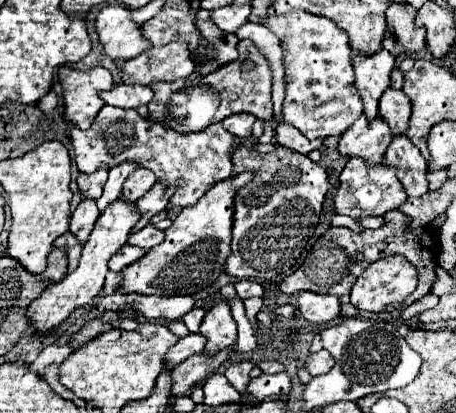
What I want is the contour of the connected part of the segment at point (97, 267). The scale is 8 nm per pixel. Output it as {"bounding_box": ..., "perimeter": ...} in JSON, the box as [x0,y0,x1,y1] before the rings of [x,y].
{"bounding_box":[25,200,139,336],"perimeter":[[[115,200],[95,222],[95,228],[89,236],[89,240],[83,244],[81,250],[81,258],[79,258],[79,266],[75,272],[67,274],[61,282],[53,284],[49,290],[45,290],[37,300],[31,302],[29,310],[25,312],[29,324],[35,328],[37,336],[45,336],[51,334],[53,328],[57,328],[59,324],[63,324],[69,314],[81,306],[93,304],[95,296],[99,296],[105,276],[107,276],[107,262],[109,258],[127,242],[127,236],[131,232],[131,228],[137,224],[139,216],[137,212],[133,212],[135,204],[133,202],[125,202],[125,200]]]}

